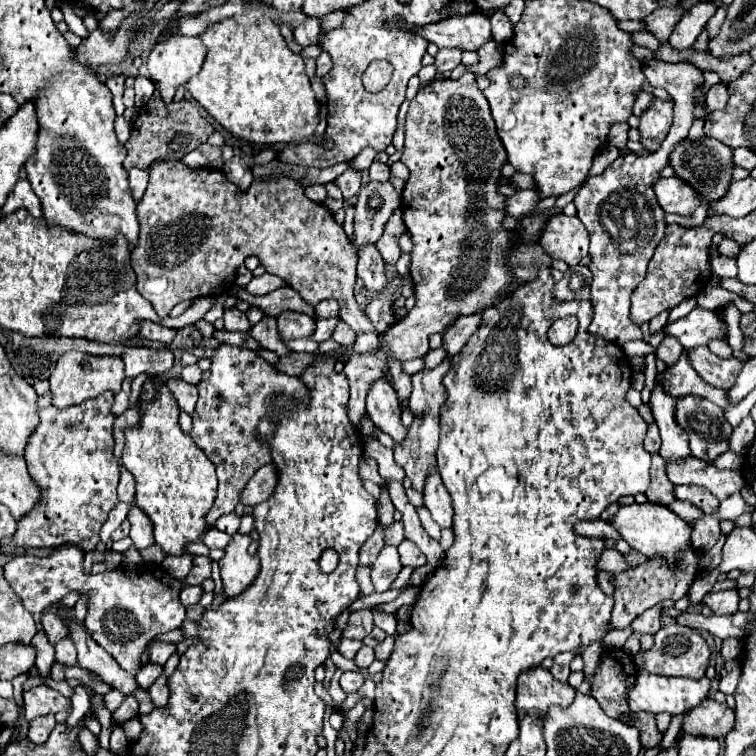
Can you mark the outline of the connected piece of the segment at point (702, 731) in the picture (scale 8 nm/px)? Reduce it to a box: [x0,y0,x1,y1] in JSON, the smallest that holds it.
[683,698,735,736]

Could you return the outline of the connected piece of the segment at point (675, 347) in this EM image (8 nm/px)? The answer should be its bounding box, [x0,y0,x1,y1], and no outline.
[655,336,683,366]

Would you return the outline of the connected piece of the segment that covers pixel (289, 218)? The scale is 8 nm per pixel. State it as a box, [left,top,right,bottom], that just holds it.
[131,160,377,354]

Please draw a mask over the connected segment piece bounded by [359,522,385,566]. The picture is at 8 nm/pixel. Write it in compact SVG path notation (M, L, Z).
M379 522L377 530L373 532L371 540L367 540L367 544L363 544L361 552L359 552L359 558L361 558L361 566L371 566L373 560L377 558L377 554L381 552L381 548L385 546L383 544L383 532L385 532L385 526Z

